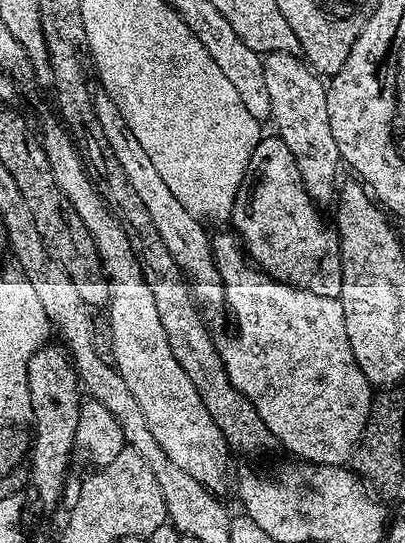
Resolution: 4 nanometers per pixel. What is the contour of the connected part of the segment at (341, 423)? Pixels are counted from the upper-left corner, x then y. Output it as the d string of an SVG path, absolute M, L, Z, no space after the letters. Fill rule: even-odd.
M214 233L212 237L212 248L214 251L214 262L218 264L218 279L220 282L220 293L226 297L226 305L234 312L234 321L238 324L238 337L234 337L226 346L222 345L220 354L222 365L226 369L228 379L240 390L246 398L256 407L256 415L264 419L264 427L273 435L279 446L283 445L290 453L295 453L297 460L312 465L341 465L345 466L350 460L350 453L356 447L360 435L366 426L366 420L370 418L370 403L372 400L372 387L368 379L364 379L364 371L356 363L352 355L352 347L348 343L348 327L344 327L344 307L337 297L325 297L324 295L312 295L312 291L300 291L291 285L280 283L272 279L267 273L263 273L257 267L247 264L248 258L235 234Z

